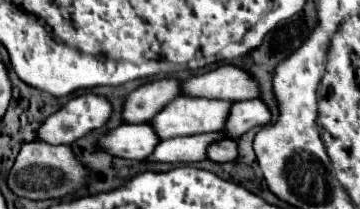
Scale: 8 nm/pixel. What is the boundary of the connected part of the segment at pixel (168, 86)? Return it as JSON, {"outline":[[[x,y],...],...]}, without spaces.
{"outline":[[[163,78],[139,86],[125,100],[125,110],[123,110],[125,122],[129,124],[149,122],[165,108],[165,104],[181,96],[179,88],[181,88],[181,80],[175,78]]]}

